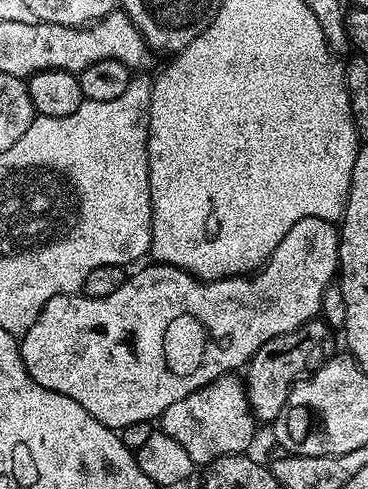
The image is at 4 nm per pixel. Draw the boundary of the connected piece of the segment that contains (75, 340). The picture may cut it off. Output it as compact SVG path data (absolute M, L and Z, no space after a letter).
M305 217L301 221L297 221L297 225L293 225L293 229L289 229L289 233L285 233L285 237L281 237L281 245L277 245L271 258L258 271L249 275L234 275L228 279L208 281L199 279L196 275L191 275L180 267L155 261L152 262L152 267L140 266L138 268L140 271L132 279L131 276L124 278L121 289L117 289L117 293L109 293L109 297L91 299L82 293L55 295L45 305L45 309L41 309L37 321L33 321L33 325L29 325L29 329L19 339L21 361L25 365L29 377L33 377L33 381L37 381L37 385L41 385L45 389L53 389L53 393L73 397L73 401L77 401L77 405L81 405L81 409L85 409L85 413L89 413L97 421L101 421L101 425L112 429L122 429L129 425L137 425L137 421L151 423L162 417L165 409L169 409L169 405L181 401L181 397L189 397L189 393L209 385L221 375L230 375L246 368L257 351L278 335L296 331L301 325L310 323L312 319L316 318L322 309L322 297L325 289L333 283L339 269L340 234L340 228L332 220Z

